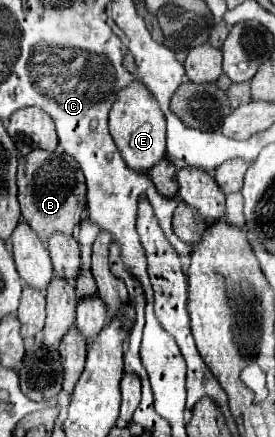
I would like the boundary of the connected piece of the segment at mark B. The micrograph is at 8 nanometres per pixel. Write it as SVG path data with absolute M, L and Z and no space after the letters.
M40 148L32 150L18 160L18 200L22 218L42 240L54 232L72 234L86 208L86 184L78 162L68 154L46 152Z

